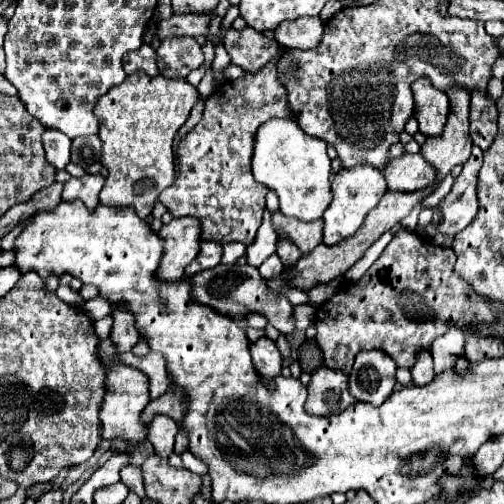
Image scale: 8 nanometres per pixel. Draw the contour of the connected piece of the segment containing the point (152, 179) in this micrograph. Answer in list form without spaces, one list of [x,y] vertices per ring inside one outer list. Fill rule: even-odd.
[[[145,73],[129,75],[121,85],[99,97],[95,115],[101,121],[99,139],[103,143],[101,163],[109,175],[99,193],[101,205],[131,207],[139,219],[147,221],[163,189],[173,181],[173,139],[189,111],[199,99],[199,91],[183,79],[165,79],[163,75],[147,77]]]

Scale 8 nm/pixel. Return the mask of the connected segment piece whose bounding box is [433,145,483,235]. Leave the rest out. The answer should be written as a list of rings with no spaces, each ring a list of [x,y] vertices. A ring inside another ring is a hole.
[[[475,145],[471,157],[463,165],[461,175],[455,179],[453,189],[435,207],[433,223],[445,235],[457,235],[475,219],[475,213],[479,211],[475,185],[477,185],[477,173],[481,167],[481,157],[483,157],[483,151]]]

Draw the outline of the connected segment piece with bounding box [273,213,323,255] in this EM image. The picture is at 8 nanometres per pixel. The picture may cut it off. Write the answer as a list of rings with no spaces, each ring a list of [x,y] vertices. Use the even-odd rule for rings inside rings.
[[[281,213],[273,215],[273,223],[277,231],[283,231],[291,241],[295,241],[295,245],[299,247],[299,251],[303,255],[311,253],[311,249],[315,249],[321,243],[323,237],[323,221],[311,221],[311,223],[303,223],[303,221],[295,221],[289,217],[283,217]]]

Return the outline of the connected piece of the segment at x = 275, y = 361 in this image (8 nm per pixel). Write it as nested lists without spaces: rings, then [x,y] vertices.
[[[261,337],[257,343],[251,345],[251,357],[253,357],[253,365],[255,365],[255,371],[259,373],[259,377],[265,383],[269,383],[269,387],[275,387],[275,385],[271,385],[271,381],[275,381],[275,377],[281,375],[281,367],[283,367],[283,357],[281,357],[275,341],[269,341],[269,339]]]

